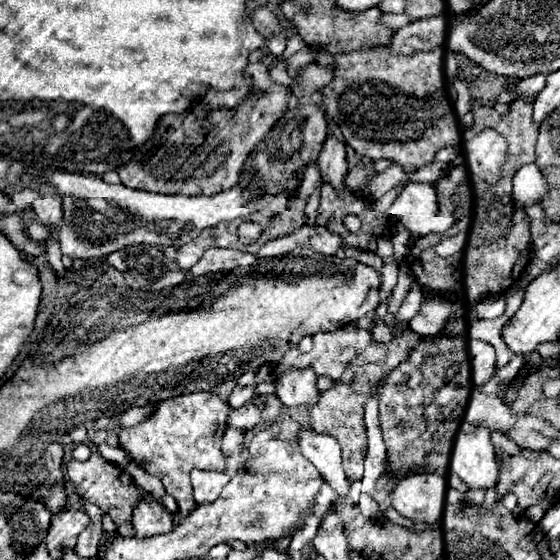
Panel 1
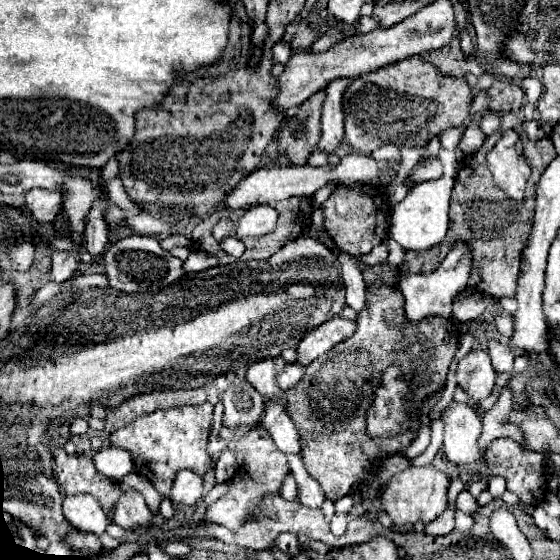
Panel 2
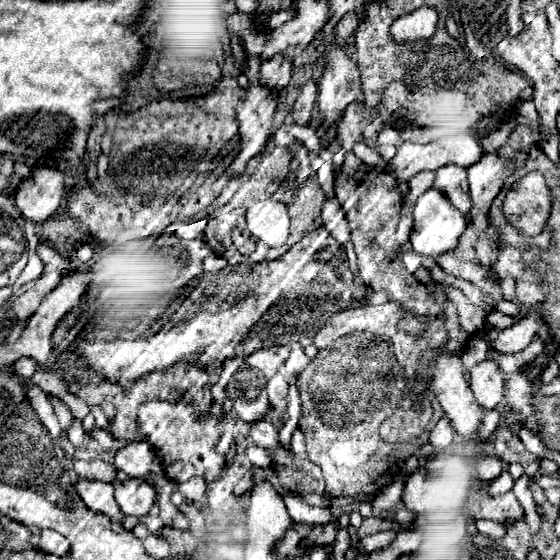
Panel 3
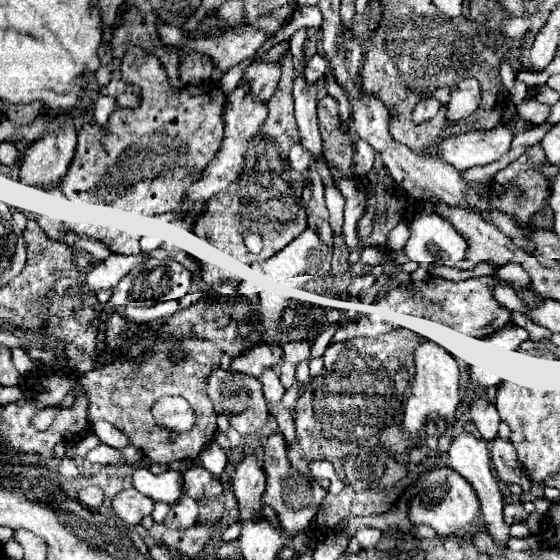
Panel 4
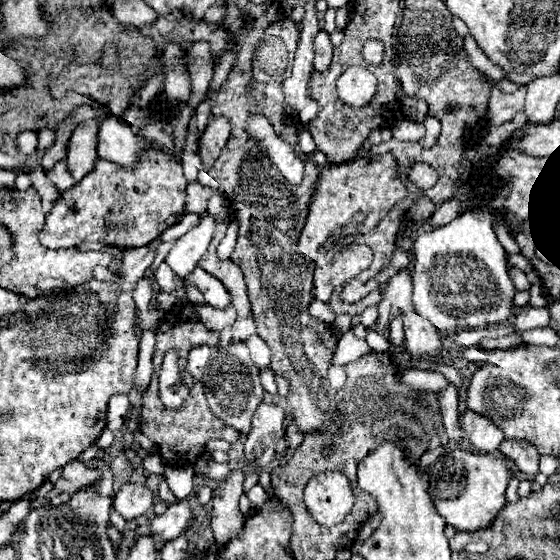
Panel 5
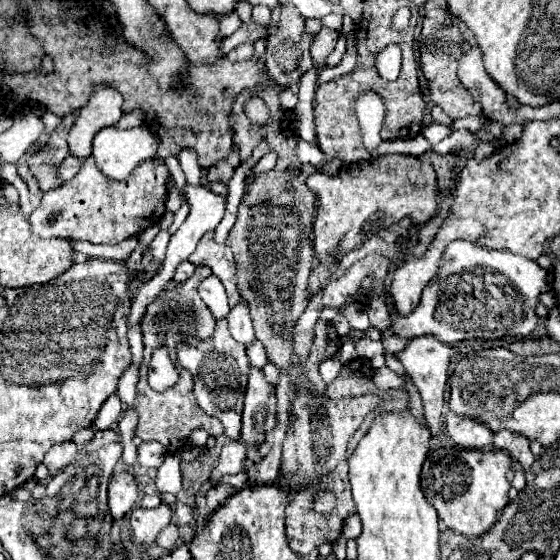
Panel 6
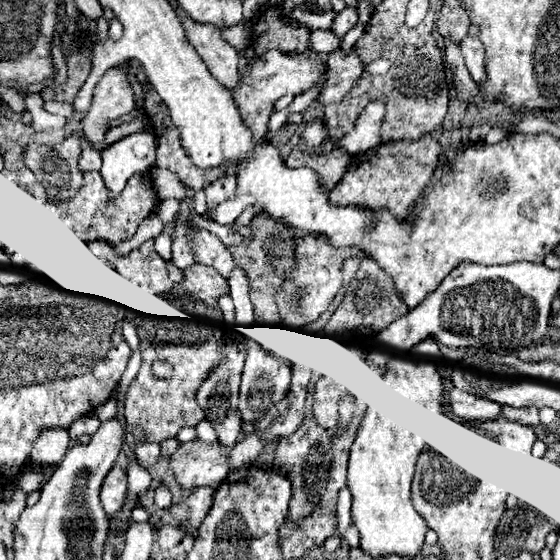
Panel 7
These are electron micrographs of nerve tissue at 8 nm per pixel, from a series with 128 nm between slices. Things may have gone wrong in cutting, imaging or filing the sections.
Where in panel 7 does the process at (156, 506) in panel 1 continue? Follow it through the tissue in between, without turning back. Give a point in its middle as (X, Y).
(114, 491)

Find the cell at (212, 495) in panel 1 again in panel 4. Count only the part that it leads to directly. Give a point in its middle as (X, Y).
(184, 514)

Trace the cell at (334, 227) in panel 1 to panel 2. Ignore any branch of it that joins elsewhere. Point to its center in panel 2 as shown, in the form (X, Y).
(356, 217)

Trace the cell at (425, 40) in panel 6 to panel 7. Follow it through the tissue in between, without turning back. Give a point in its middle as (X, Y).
(454, 23)

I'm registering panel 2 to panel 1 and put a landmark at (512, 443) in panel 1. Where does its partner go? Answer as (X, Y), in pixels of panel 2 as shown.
(513, 444)

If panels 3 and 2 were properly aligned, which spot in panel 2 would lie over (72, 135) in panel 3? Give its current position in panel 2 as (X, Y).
(82, 129)

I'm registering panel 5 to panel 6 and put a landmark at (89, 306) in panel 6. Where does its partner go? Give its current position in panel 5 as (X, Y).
(99, 312)

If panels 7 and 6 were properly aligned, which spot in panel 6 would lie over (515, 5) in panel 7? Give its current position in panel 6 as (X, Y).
(503, 20)

